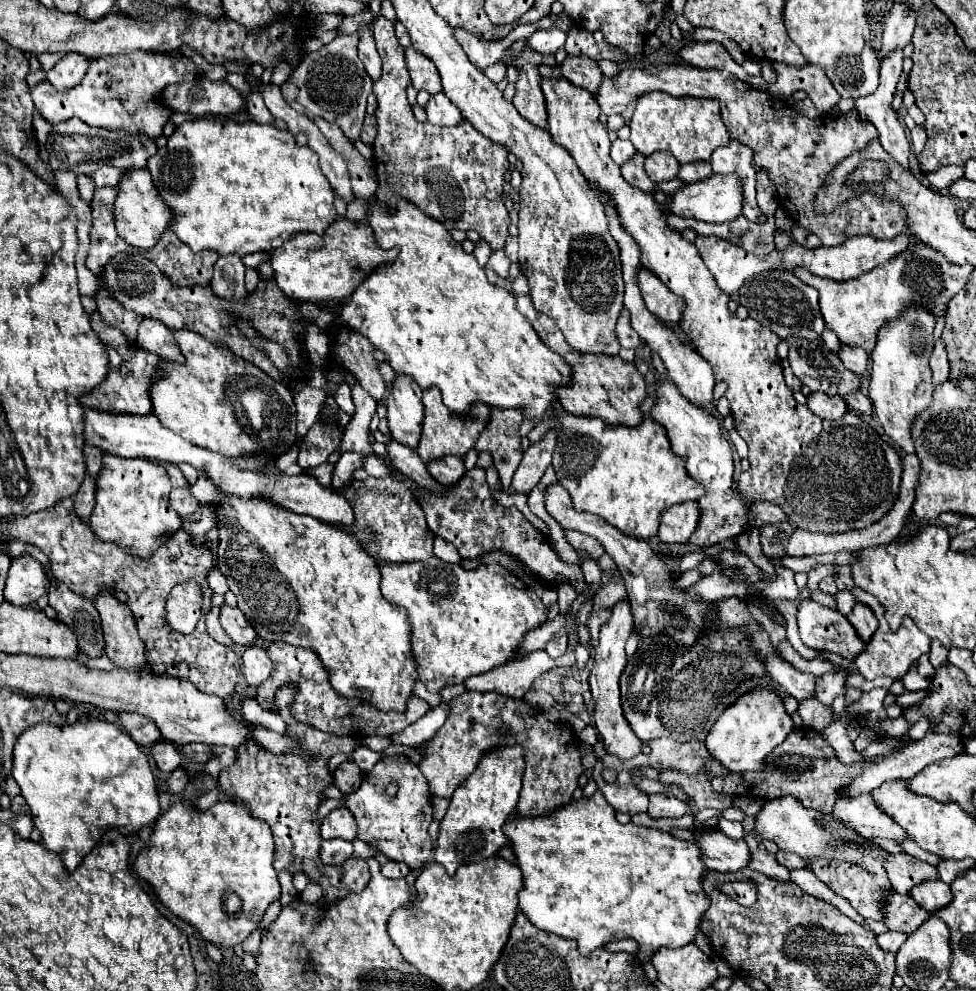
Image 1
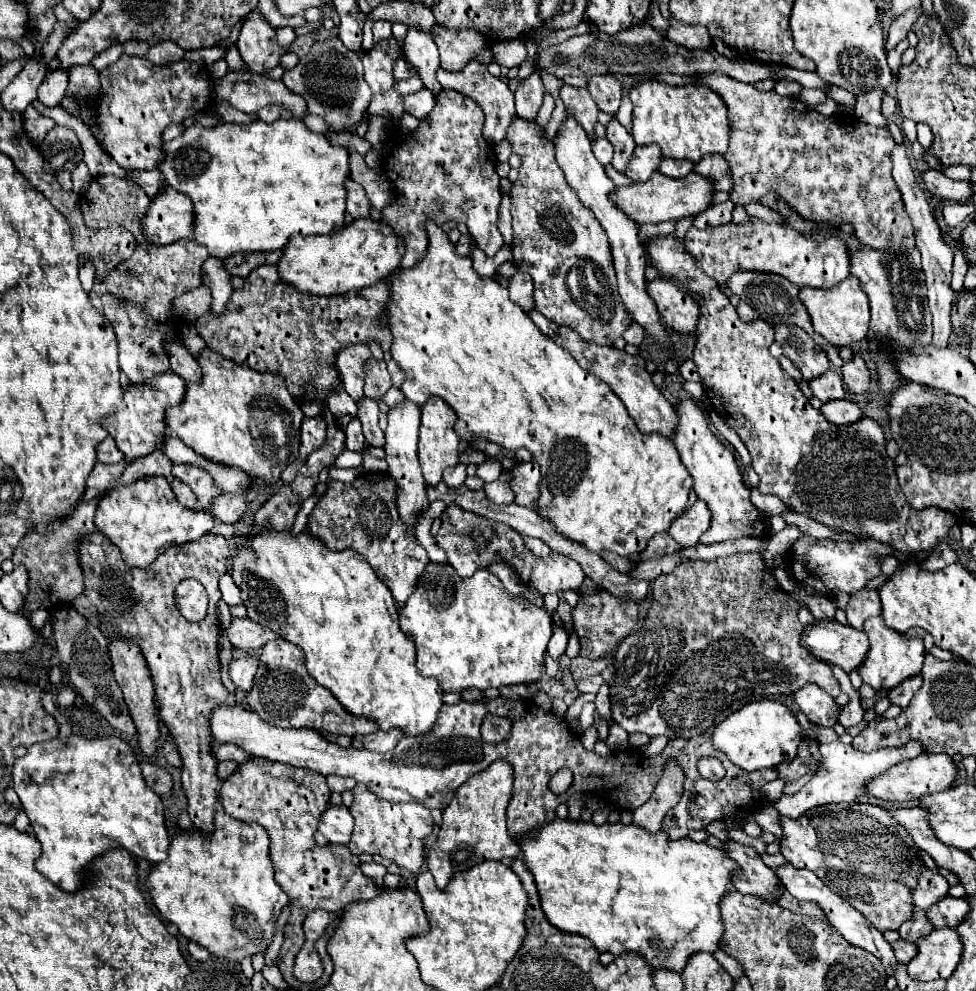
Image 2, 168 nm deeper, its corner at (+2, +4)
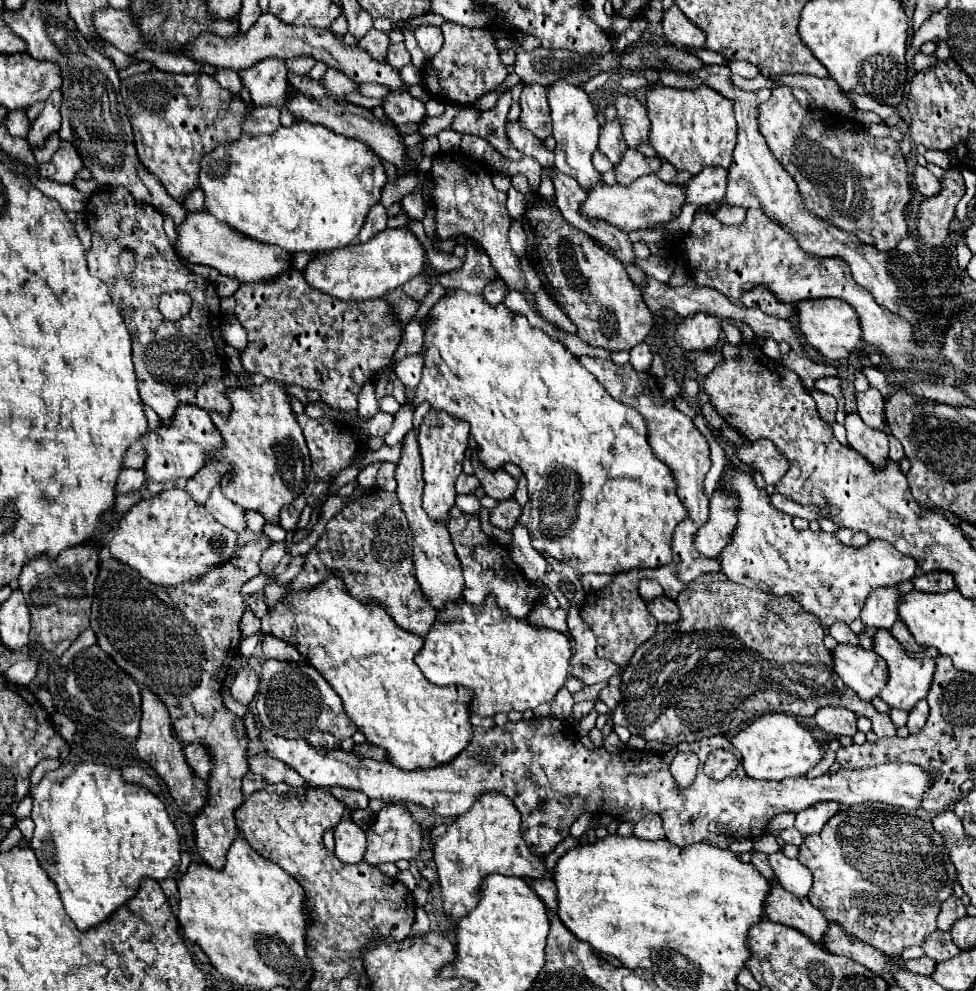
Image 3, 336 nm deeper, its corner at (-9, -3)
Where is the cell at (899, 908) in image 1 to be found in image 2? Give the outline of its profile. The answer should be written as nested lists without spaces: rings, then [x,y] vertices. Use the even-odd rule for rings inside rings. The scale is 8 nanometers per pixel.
[[[915,909],[913,919],[905,921],[905,923],[901,925],[899,935],[901,935],[901,939],[905,939],[905,941],[917,943],[921,937],[927,937],[927,933],[931,933],[931,931],[933,931],[933,925],[931,925],[931,921],[927,919],[925,911]]]

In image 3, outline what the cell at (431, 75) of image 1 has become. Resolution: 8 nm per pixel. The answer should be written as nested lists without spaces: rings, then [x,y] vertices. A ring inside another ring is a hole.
[[[418,26],[414,36],[416,36],[418,46],[422,48],[422,52],[426,54],[428,60],[432,60],[438,54],[438,50],[442,48],[442,42],[444,42],[442,32],[436,26]]]

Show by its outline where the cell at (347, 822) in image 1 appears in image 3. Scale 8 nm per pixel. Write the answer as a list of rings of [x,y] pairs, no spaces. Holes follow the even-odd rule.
[[[350,818],[340,820],[340,824],[334,826],[334,840],[336,840],[334,854],[342,862],[356,864],[362,860],[366,850],[366,836],[356,822],[352,822]]]

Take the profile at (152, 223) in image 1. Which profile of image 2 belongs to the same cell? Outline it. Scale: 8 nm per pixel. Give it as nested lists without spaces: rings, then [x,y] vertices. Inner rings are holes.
[[[165,187],[151,201],[149,213],[143,217],[143,231],[153,245],[171,245],[179,239],[193,241],[193,205],[191,199],[171,187]]]

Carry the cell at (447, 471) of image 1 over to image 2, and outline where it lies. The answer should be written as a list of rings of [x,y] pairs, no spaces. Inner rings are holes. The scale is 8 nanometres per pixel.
[[[455,465],[455,467],[449,467],[445,473],[443,473],[443,483],[447,487],[459,487],[463,485],[463,481],[467,479],[467,471],[465,471],[465,465]]]

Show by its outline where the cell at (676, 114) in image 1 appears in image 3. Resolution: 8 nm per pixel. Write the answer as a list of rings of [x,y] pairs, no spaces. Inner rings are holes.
[[[654,84],[646,92],[646,110],[650,120],[650,144],[656,154],[668,160],[678,172],[688,170],[690,174],[698,174],[706,166],[722,166],[728,168],[732,164],[732,150],[736,146],[736,120],[732,102],[722,94],[710,90],[708,86],[700,86],[696,90],[678,90],[664,84]]]

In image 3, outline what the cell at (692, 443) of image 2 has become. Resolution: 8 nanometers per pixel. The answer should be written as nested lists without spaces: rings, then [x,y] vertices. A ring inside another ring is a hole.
[[[724,468],[720,484],[738,500],[738,524],[730,544],[718,556],[722,572],[744,586],[758,586],[774,594],[792,594],[824,626],[836,620],[850,624],[860,618],[862,604],[872,590],[896,586],[910,580],[916,572],[914,558],[898,552],[888,542],[870,540],[862,548],[850,548],[822,530],[794,530],[792,516],[772,508],[768,494],[754,484],[752,474],[740,468]]]

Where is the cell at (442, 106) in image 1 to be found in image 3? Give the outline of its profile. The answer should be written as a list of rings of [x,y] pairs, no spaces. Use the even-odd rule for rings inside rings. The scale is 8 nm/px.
[[[394,92],[384,100],[386,116],[396,124],[420,124],[426,118],[426,106],[408,92]]]

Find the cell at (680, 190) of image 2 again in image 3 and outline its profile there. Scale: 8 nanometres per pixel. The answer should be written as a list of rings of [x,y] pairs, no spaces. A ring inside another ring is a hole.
[[[654,174],[654,176],[638,178],[630,186],[598,184],[598,188],[592,188],[588,192],[588,200],[582,204],[580,212],[586,216],[602,218],[610,222],[612,226],[618,226],[624,232],[632,232],[632,230],[646,230],[656,224],[668,224],[670,220],[678,218],[684,202],[686,202],[684,186],[666,184]]]

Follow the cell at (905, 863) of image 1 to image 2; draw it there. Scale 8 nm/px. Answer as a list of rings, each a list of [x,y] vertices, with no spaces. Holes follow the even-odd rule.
[[[923,869],[919,883],[913,889],[913,899],[919,909],[927,911],[931,905],[935,905],[935,901],[947,897],[949,895],[947,891],[949,891],[949,883],[945,881],[945,877],[941,873]]]

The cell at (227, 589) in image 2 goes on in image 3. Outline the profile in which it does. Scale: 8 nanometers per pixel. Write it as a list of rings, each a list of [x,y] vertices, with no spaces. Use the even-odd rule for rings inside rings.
[[[254,594],[246,596],[246,600],[244,600],[244,606],[246,606],[246,610],[254,612],[258,618],[262,618],[262,616],[268,612],[268,608],[266,608],[264,600],[262,600],[260,596],[254,596]]]

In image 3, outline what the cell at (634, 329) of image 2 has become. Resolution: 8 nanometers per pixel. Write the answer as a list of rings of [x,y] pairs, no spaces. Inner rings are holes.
[[[640,342],[632,348],[630,352],[630,364],[640,370],[640,372],[648,372],[650,370],[650,362],[652,362],[652,348],[648,342]]]

